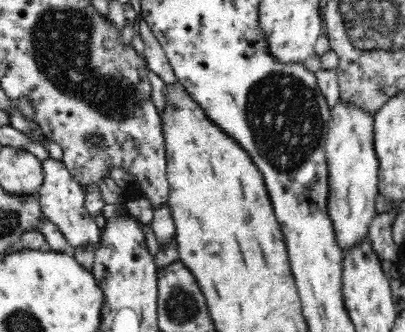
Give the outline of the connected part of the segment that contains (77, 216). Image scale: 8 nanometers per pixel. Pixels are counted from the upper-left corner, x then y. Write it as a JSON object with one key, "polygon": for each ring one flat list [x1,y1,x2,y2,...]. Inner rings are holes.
{"polygon":[[46,158,41,161,44,172,42,185,39,187,39,206,54,224,58,225,64,233,72,250,86,247,86,245,97,245,101,239,101,230,96,226,96,221,89,216,85,209,84,188,71,176,63,160]]}

